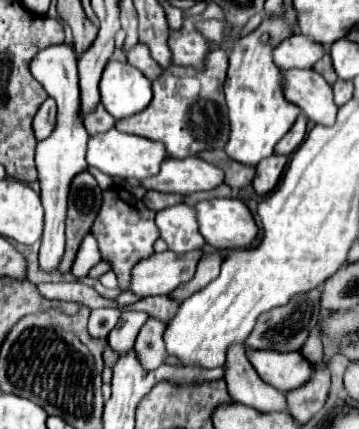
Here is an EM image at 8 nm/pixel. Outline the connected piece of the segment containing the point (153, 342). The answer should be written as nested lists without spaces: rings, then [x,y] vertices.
[[[150,318],[142,326],[142,330],[136,338],[136,354],[138,354],[138,360],[142,362],[142,366],[146,366],[146,370],[158,368],[166,358],[166,346],[164,346],[164,338],[162,338],[164,330],[166,330],[164,322]]]

